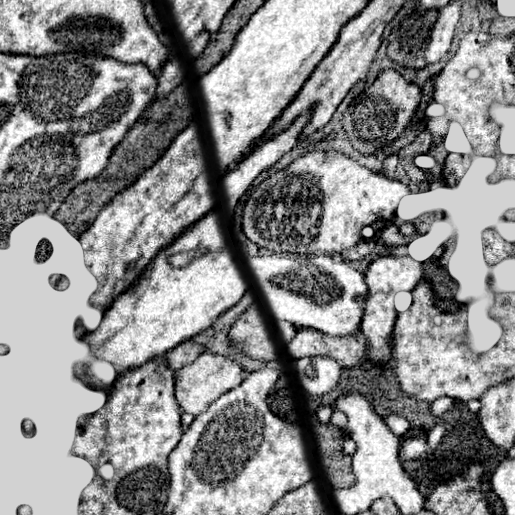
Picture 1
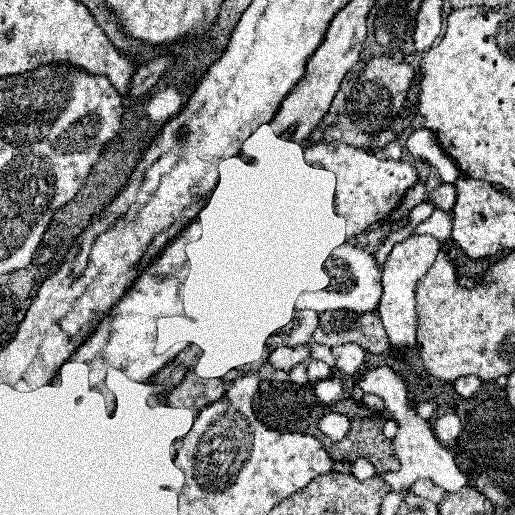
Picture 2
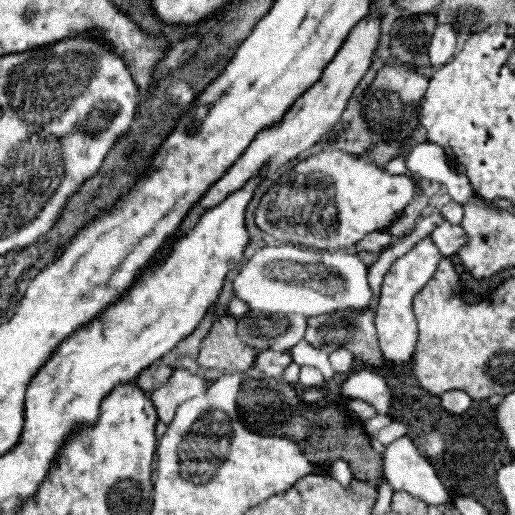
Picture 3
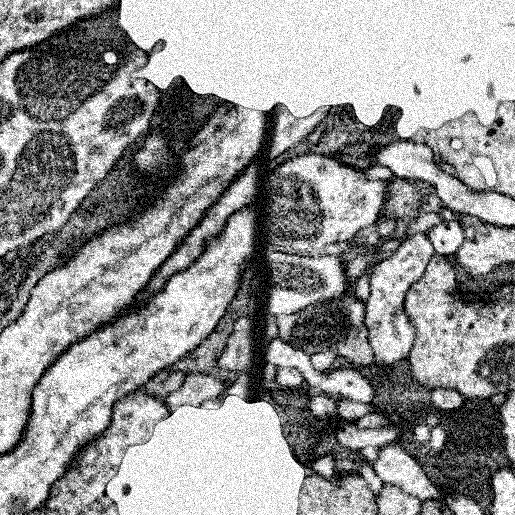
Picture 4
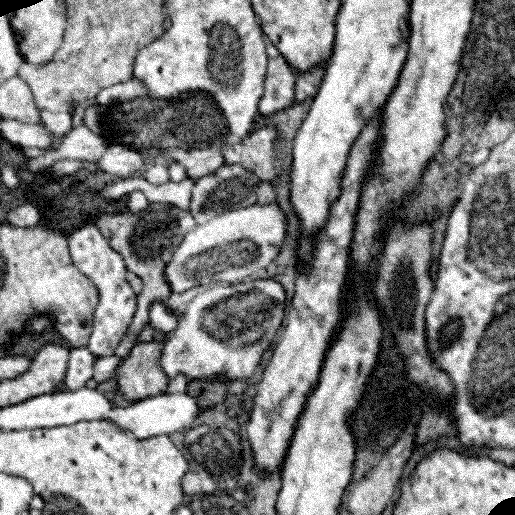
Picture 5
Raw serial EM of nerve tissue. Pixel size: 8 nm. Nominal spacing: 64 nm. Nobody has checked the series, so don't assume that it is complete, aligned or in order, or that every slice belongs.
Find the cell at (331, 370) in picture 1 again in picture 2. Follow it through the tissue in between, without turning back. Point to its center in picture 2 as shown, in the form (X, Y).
(349, 357)

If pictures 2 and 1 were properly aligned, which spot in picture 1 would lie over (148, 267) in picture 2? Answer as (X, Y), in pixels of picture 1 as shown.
(170, 251)

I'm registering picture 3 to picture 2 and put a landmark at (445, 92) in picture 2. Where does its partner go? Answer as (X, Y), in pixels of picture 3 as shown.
(458, 108)

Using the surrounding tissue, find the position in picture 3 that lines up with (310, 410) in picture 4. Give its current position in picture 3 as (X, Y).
(329, 410)

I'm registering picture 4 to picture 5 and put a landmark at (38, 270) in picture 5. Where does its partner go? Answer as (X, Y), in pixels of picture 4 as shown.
(455, 341)

